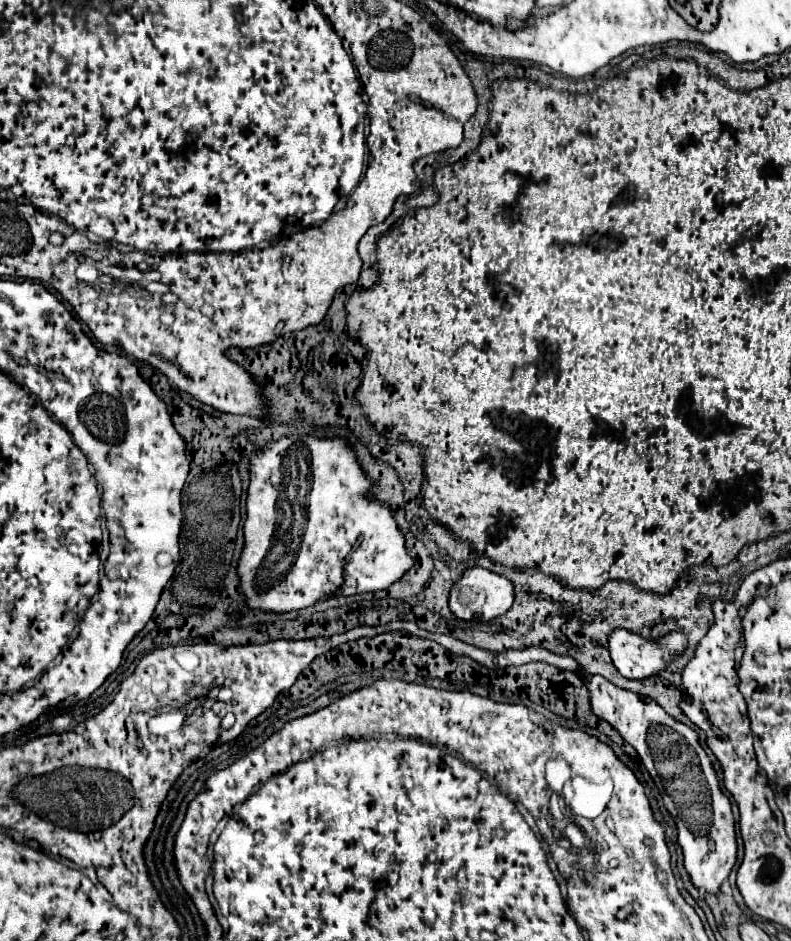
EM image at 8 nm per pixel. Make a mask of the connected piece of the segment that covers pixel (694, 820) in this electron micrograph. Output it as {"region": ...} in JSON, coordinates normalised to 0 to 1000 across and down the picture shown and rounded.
{"region":[[[745,718],[745,725],[740,725],[745,738],[747,738],[747,755],[755,763],[770,767],[793,791],[798,791],[803,795],[803,799],[808,801],[813,814],[818,816],[818,820],[823,823],[828,835],[833,837],[833,844],[838,848],[841,859],[846,861],[846,865],[851,867],[853,876],[856,876],[856,895],[863,903],[866,910],[866,922],[874,931],[874,937],[879,944],[899,948],[899,950],[909,950],[912,948],[912,939],[922,933],[929,916],[932,916],[932,895],[929,895],[929,871],[924,865],[924,852],[922,848],[912,842],[904,818],[899,814],[896,803],[891,801],[891,797],[884,791],[884,782],[879,776],[874,776],[871,772],[851,765],[833,748],[828,748],[826,744],[810,742],[800,735],[785,733],[777,727],[772,727],[770,723],[762,723],[762,718]]]}

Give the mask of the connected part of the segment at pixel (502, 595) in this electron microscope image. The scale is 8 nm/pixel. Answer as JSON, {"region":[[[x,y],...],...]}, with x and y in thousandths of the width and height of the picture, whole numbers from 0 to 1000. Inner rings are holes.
{"region":[[[595,604],[573,623],[568,633],[568,646],[583,659],[623,659],[638,652],[646,646],[649,638],[651,638],[651,625],[646,616],[613,604]]]}

